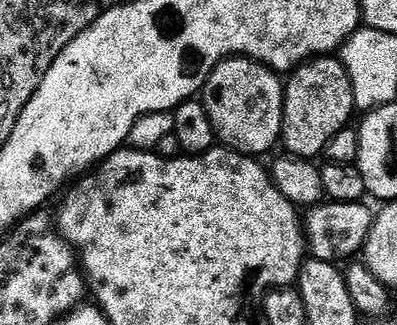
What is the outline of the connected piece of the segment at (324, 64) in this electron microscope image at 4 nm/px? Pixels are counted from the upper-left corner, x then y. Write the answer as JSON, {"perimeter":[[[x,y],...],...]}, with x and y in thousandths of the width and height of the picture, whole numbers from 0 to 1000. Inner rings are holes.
{"perimeter":[[[836,169],[801,172],[751,206],[715,249],[718,323],[708,354],[705,440],[730,483],[798,486],[839,431],[869,406],[869,378],[894,348],[889,268],[856,182]],[[738,234],[738,237],[736,237]],[[730,240],[730,246],[725,246]]]}

